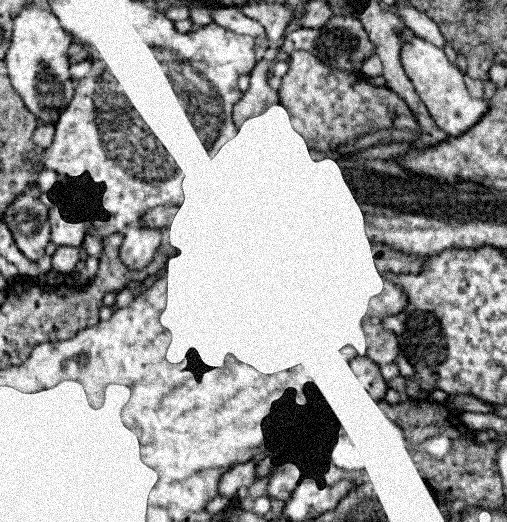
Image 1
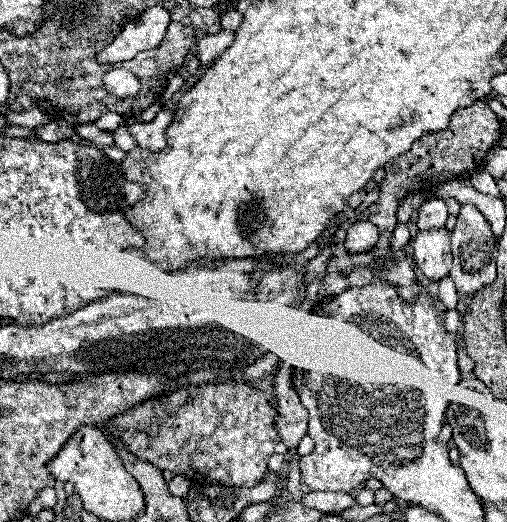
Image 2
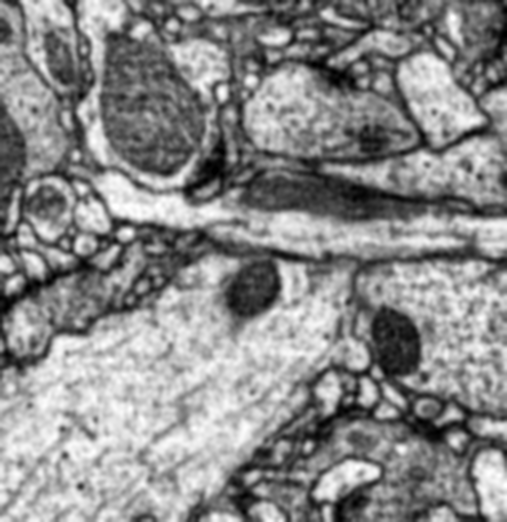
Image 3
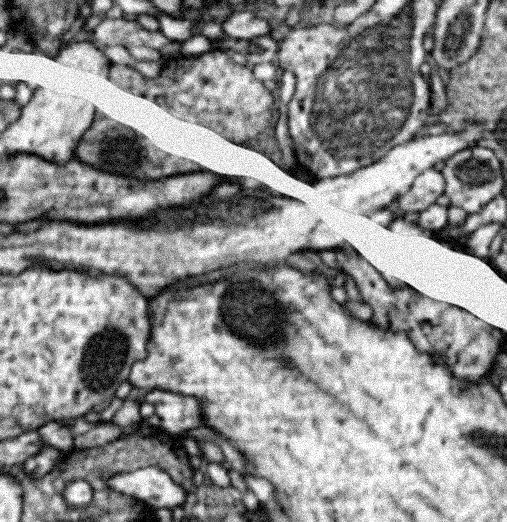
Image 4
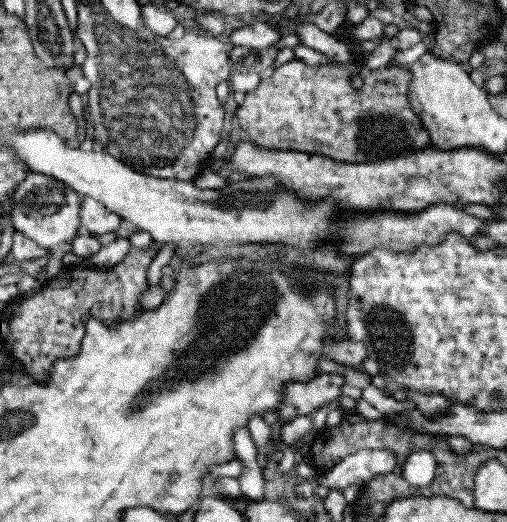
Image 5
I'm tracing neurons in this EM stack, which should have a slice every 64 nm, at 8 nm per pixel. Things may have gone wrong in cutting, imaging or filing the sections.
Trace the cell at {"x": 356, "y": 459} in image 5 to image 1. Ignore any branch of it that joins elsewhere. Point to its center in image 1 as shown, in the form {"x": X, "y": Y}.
{"x": 309, "y": 499}

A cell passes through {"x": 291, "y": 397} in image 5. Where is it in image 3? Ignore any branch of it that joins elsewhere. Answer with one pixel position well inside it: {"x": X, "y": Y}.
{"x": 326, "y": 396}

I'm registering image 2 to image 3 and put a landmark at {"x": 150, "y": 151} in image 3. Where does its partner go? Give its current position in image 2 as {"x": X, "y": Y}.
{"x": 380, "y": 335}

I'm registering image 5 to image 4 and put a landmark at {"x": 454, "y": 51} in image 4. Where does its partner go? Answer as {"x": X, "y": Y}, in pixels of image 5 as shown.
{"x": 57, "y": 61}

